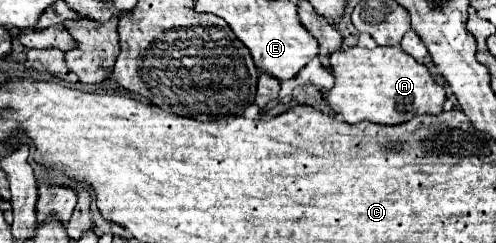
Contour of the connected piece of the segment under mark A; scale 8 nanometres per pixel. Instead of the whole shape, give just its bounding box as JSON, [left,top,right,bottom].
[326,47,444,123]

